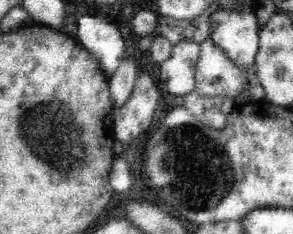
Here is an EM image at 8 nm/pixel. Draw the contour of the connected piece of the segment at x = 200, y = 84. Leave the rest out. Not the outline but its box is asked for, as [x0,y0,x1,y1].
[195,39,263,99]

